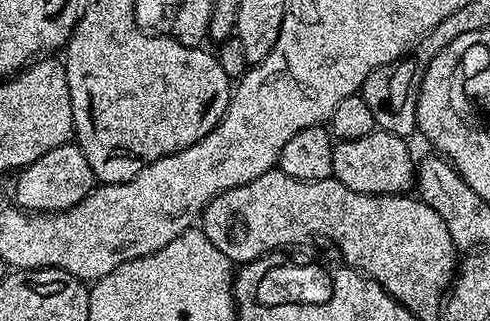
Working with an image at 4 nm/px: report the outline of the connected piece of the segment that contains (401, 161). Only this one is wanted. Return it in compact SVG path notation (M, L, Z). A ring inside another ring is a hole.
M376 128L369 136L361 136L348 142L336 141L333 145L333 176L345 188L353 188L358 194L402 194L412 189L417 178L417 162L411 159L408 139L399 138L384 130Z

